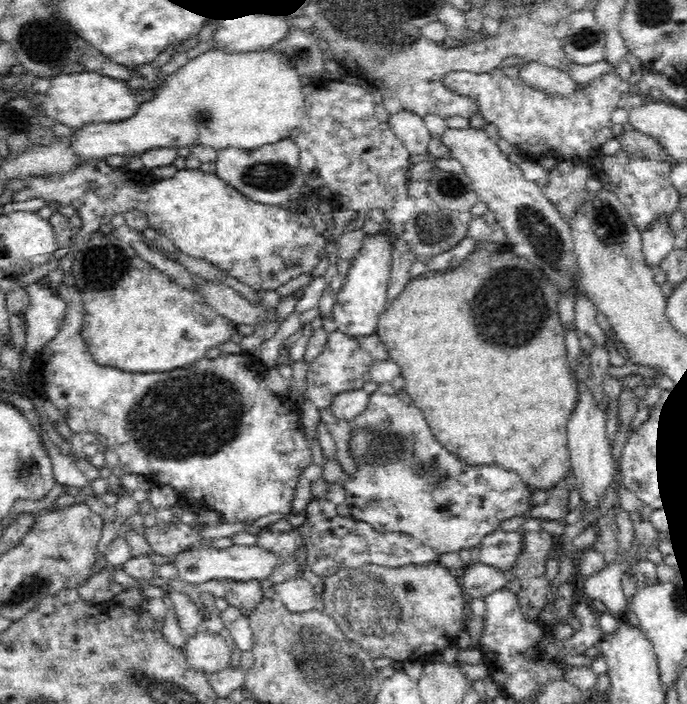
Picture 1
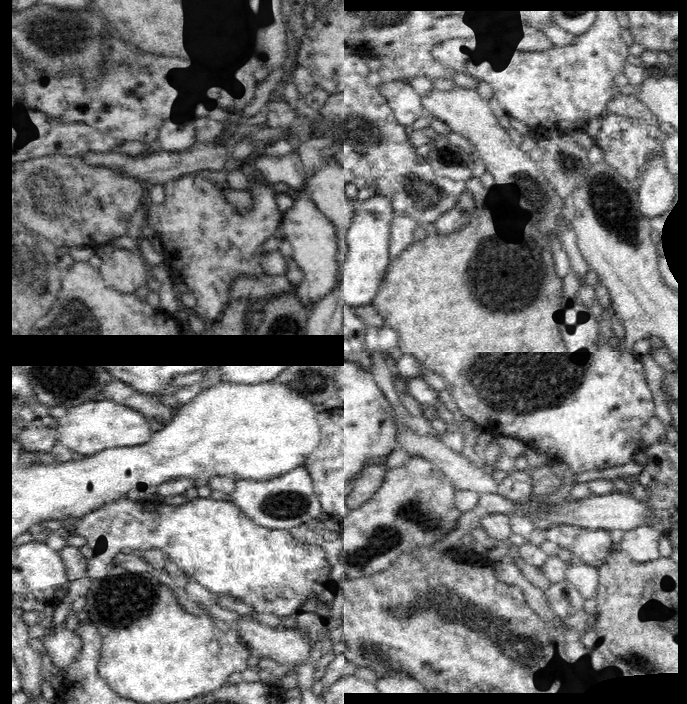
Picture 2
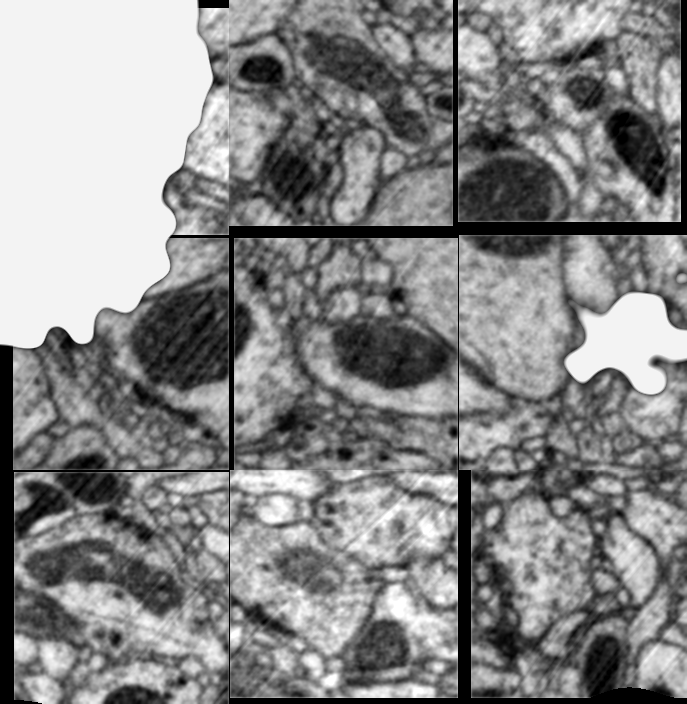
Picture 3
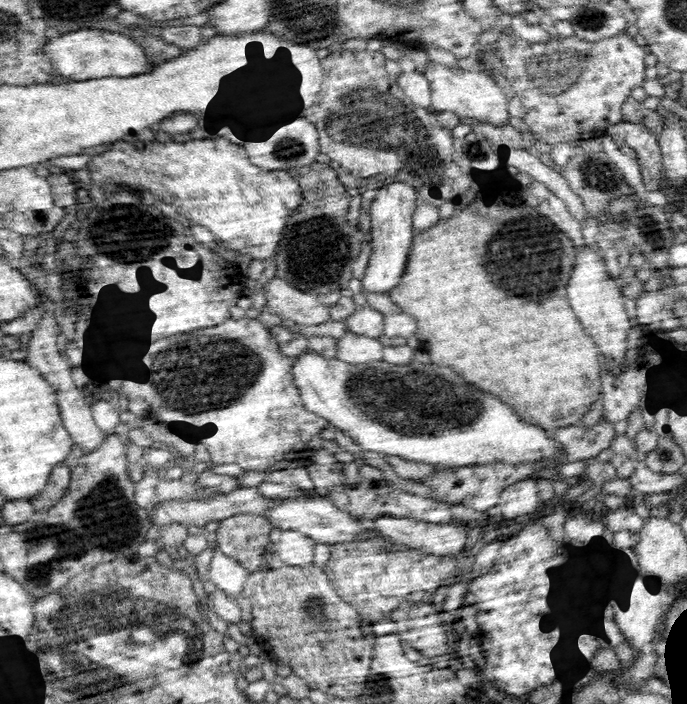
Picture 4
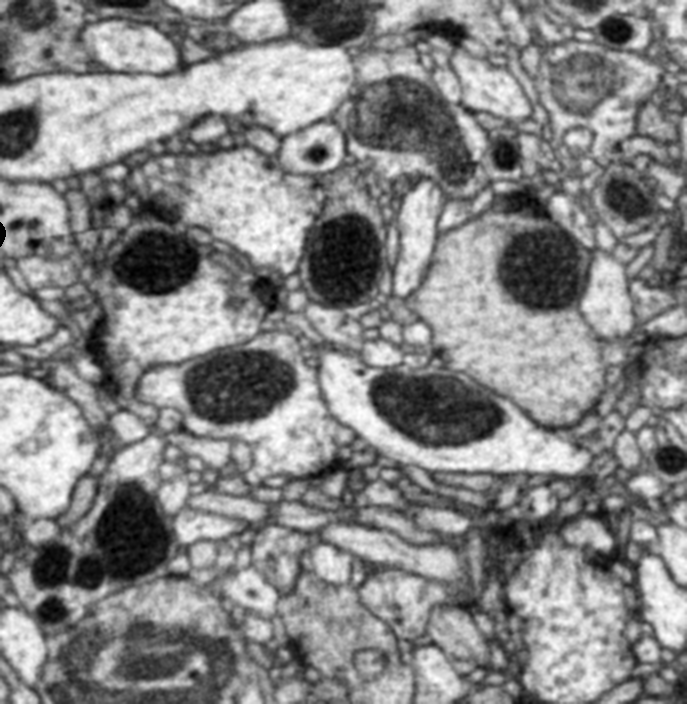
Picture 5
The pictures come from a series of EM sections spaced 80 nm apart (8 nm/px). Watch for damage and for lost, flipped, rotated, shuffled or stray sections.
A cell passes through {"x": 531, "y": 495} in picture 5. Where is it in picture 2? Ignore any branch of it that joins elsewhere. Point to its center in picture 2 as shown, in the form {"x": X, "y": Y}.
{"x": 178, "y": 135}

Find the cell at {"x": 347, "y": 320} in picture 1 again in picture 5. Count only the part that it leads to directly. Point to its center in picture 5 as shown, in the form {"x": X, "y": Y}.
{"x": 419, "y": 213}

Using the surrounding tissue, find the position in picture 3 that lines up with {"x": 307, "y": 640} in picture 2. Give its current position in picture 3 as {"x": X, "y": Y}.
{"x": 286, "y": 208}

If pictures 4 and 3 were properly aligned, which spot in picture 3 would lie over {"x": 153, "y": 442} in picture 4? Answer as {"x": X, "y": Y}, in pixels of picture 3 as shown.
{"x": 143, "y": 413}

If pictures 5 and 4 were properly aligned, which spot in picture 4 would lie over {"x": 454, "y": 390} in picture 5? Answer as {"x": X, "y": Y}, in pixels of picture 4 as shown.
{"x": 436, "y": 381}

